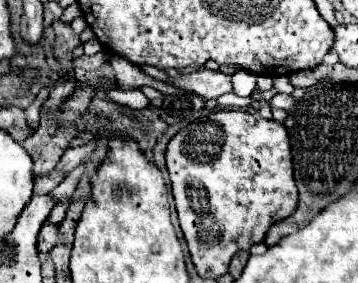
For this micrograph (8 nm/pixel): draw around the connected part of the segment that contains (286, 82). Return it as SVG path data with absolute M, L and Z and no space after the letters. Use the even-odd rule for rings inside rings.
M288 75L274 76L273 86L279 93L292 94L294 86L291 84Z

